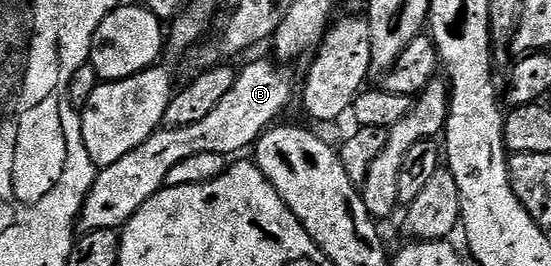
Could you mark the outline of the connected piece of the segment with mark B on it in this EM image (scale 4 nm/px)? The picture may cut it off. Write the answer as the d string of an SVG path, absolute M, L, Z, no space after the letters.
M249 62L240 67L235 88L231 88L231 92L227 92L227 96L223 96L223 100L219 100L219 104L207 112L207 117L199 120L199 124L156 130L150 138L143 140L143 144L139 144L139 148L135 148L135 152L127 152L123 160L100 167L81 210L80 229L120 231L129 223L131 216L151 200L151 196L163 189L167 172L171 172L179 160L188 160L198 152L232 156L248 146L250 149L280 119L277 117L289 102L289 82L284 72L273 70L274 63L269 62Z

